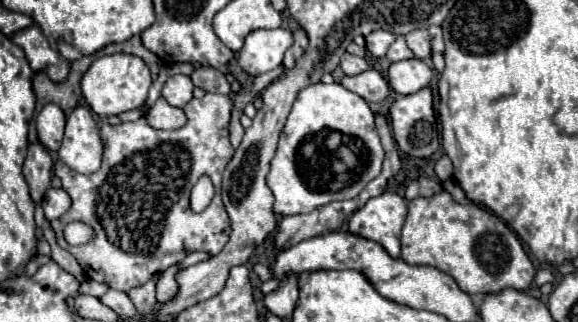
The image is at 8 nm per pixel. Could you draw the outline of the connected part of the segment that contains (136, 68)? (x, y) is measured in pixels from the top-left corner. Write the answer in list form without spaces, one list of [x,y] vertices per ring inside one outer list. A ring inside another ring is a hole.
[[[115,53],[115,55],[105,55],[95,59],[81,79],[83,97],[101,119],[137,109],[147,99],[149,87],[151,87],[149,67],[143,63],[143,59],[127,53]]]

